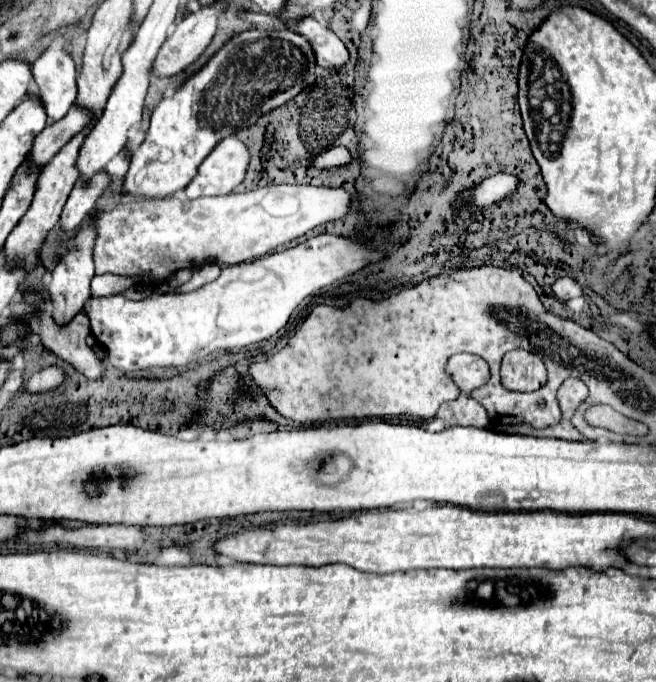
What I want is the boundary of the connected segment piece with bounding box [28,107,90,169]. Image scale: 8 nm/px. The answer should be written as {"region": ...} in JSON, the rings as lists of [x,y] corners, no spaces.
{"region":[[[72,107],[66,117],[52,125],[46,125],[46,129],[34,139],[34,147],[28,157],[28,167],[44,167],[60,151],[60,147],[88,123],[88,119],[88,111]]]}

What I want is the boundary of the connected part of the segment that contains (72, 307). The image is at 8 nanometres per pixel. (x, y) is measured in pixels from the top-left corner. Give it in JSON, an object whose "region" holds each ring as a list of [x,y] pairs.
{"region":[[[86,221],[78,233],[76,233],[76,249],[68,251],[66,257],[56,265],[56,269],[52,271],[52,281],[48,285],[48,293],[50,293],[50,299],[52,299],[52,317],[56,319],[58,325],[64,325],[68,323],[80,309],[82,305],[86,303],[86,299],[90,297],[90,281],[94,277],[94,261],[92,261],[92,247],[94,247],[94,241],[96,241],[96,233],[92,229],[94,225],[90,221]]]}

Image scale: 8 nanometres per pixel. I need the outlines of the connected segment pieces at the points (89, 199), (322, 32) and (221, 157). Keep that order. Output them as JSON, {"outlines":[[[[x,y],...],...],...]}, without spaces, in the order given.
{"outlines":[[[[104,169],[102,173],[96,173],[90,179],[78,179],[66,201],[58,227],[62,231],[76,231],[90,215],[90,211],[96,207],[96,201],[108,187],[110,187],[110,175]]],[[[304,17],[304,21],[296,21],[296,25],[288,25],[294,33],[300,33],[316,53],[316,63],[326,69],[340,69],[348,61],[348,49],[334,35],[330,27],[324,27],[314,17]]],[[[234,135],[224,137],[212,149],[212,153],[200,163],[200,169],[186,187],[188,199],[198,199],[204,195],[228,195],[236,185],[242,183],[246,167],[250,161],[248,147]]]]}

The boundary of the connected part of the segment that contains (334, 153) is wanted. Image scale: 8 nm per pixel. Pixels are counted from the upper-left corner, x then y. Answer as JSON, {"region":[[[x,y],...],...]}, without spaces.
{"region":[[[338,145],[338,147],[330,147],[330,149],[318,153],[316,157],[310,157],[308,165],[314,167],[314,169],[320,169],[320,171],[330,171],[330,169],[336,169],[336,167],[344,167],[352,161],[354,161],[354,157],[352,157],[350,149]]]}

